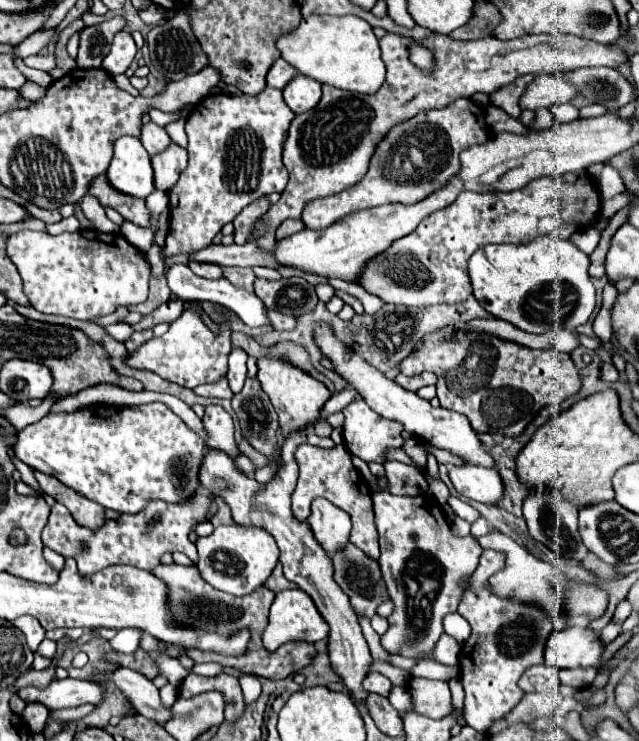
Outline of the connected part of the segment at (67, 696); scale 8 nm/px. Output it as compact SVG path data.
M53 679L45 689L37 687L23 687L19 689L19 697L27 703L39 701L47 709L65 709L65 707L79 707L85 703L101 703L105 689L93 681L79 681L79 679Z

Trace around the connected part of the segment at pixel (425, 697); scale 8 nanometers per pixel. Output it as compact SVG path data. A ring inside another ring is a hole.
M411 677L407 683L407 691L411 695L411 711L441 719L451 711L451 693L447 681L425 679L425 677Z

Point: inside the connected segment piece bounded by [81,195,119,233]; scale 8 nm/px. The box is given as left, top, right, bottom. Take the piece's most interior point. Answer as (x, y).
(93, 211)

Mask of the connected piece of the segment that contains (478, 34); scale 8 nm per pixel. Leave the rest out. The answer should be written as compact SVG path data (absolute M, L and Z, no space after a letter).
M481 1L475 7L473 19L451 33L453 39L481 39L493 35L495 27L501 23L501 13L489 1Z

